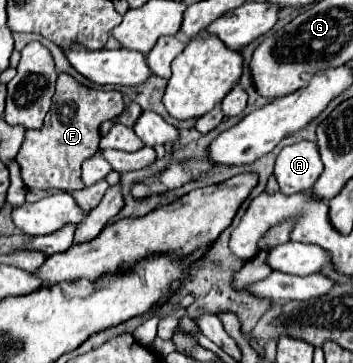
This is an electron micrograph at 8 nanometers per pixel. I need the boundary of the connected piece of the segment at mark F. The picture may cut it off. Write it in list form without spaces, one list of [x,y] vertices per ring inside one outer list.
[[[60,73],[58,81],[56,81],[56,93],[52,97],[52,107],[44,119],[44,125],[36,131],[26,131],[24,143],[16,155],[16,161],[20,163],[22,169],[22,181],[28,189],[64,189],[64,191],[76,191],[82,189],[82,179],[80,179],[80,167],[82,163],[96,155],[98,151],[98,143],[100,143],[100,125],[106,119],[114,119],[118,117],[122,111],[126,109],[124,101],[122,101],[122,93],[120,91],[98,91],[98,89],[90,89],[86,85],[80,85],[72,75],[68,73]]]

